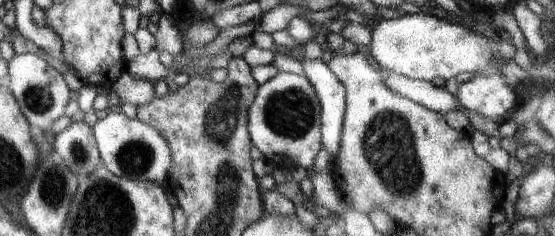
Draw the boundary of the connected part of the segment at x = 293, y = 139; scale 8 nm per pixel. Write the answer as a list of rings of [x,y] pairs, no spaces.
[[[278,73],[276,76],[259,85],[256,96],[248,111],[248,132],[251,144],[263,154],[263,158],[275,166],[302,166],[306,171],[312,169],[316,154],[322,150],[321,139],[321,106],[315,88],[309,83],[306,75],[295,73]]]

